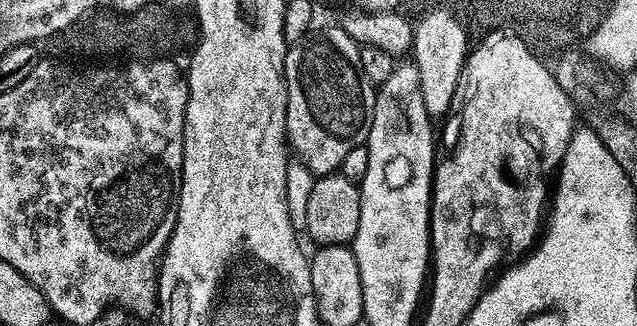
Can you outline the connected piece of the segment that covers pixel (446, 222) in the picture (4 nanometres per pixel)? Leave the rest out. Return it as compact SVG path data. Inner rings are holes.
M496 32L494 34L488 34L478 45L479 47L477 47L476 50L474 47L474 49L468 53L465 63L465 69L471 74L471 87L475 89L475 99L463 102L461 106L461 108L463 108L463 123L457 127L457 133L463 137L463 146L455 146L458 148L459 154L458 156L450 156L451 163L448 164L448 166L436 165L435 168L435 177L431 187L431 233L436 239L447 237L467 238L470 234L496 234L499 239L495 242L494 253L500 255L507 253L508 249L513 252L524 250L524 247L528 247L528 245L532 243L533 236L536 235L537 231L537 220L540 219L540 201L542 196L547 192L547 186L543 184L533 188L527 184L514 182L515 176L512 168L515 169L517 173L524 174L527 178L539 178L543 174L543 162L547 166L552 166L552 168L558 167L560 163L562 163L563 153L567 151L567 146L577 134L577 130L575 130L575 112L577 112L577 105L574 99L567 95L565 89L561 88L560 84L557 84L552 68L547 66L538 56L534 55L520 38L514 38L513 35L506 32ZM525 124L537 124L537 128L541 128L541 133L547 134L547 146L542 155L536 152L533 144L529 144L529 140L525 140L522 127ZM503 238L512 238L514 242L511 242L509 246L509 243Z

